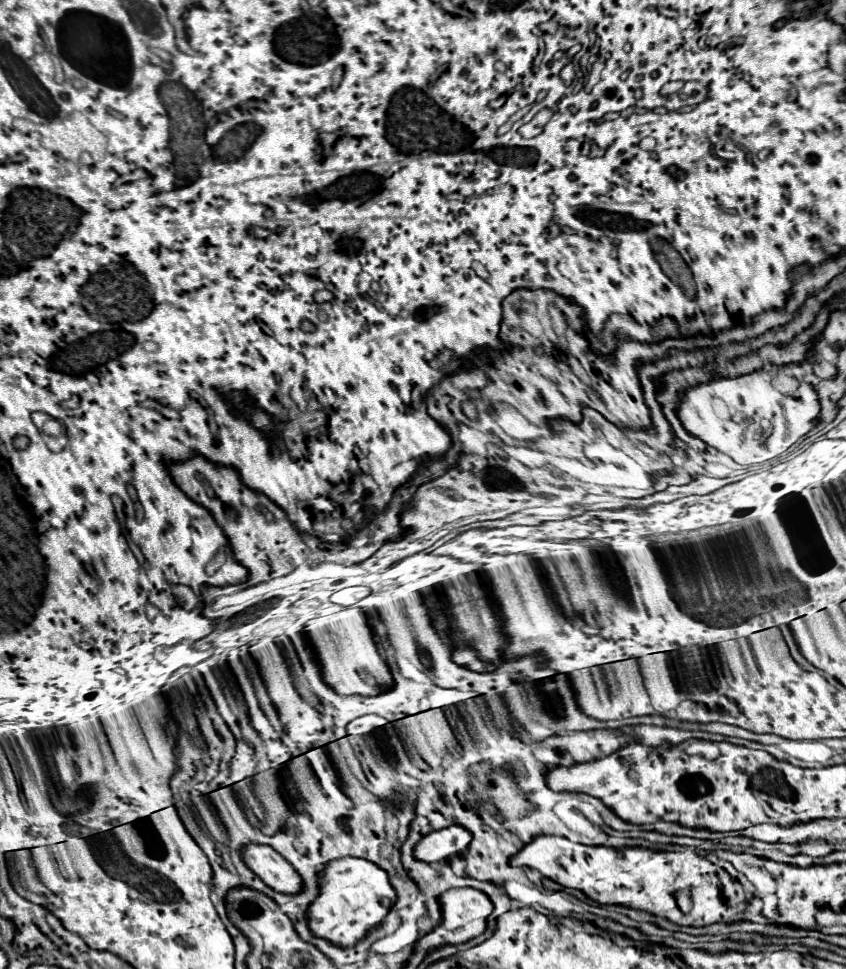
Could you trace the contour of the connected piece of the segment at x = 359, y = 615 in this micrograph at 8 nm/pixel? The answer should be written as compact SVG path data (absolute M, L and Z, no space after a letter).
M344 608L324 620L310 620L304 628L310 646L316 652L316 658L322 666L322 678L328 686L332 686L338 694L360 694L360 696L376 696L386 692L394 678L390 666L382 660L376 650L374 630L368 626L366 614L360 608Z

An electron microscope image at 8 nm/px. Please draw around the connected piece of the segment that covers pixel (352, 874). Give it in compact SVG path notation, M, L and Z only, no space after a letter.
M364 858L332 860L320 876L320 896L308 908L308 926L314 936L326 938L336 946L354 946L366 938L368 930L382 924L396 902L396 890L386 870Z

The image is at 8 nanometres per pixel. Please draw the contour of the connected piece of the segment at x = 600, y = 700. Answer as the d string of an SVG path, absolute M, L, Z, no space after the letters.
M620 660L604 666L584 668L570 674L570 680L576 690L578 704L584 714L598 720L622 720L630 716L646 716L652 714L650 696L644 688L642 674L636 660Z

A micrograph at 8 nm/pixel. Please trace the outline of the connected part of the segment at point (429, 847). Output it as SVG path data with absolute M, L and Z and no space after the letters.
M452 824L452 826L446 826L444 830L436 830L424 836L416 844L414 856L424 862L440 862L454 854L462 854L468 848L470 840L472 840L472 834L464 830L464 826Z

